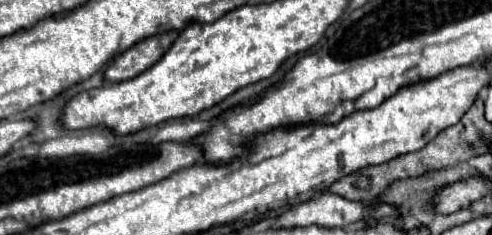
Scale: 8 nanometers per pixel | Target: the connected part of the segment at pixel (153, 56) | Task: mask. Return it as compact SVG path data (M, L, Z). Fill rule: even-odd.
M164 32L156 34L152 38L140 40L136 46L128 48L124 54L116 56L114 62L104 72L104 82L122 82L138 76L140 72L148 70L152 64L156 64L162 54L170 48L170 44L178 38L178 32Z

